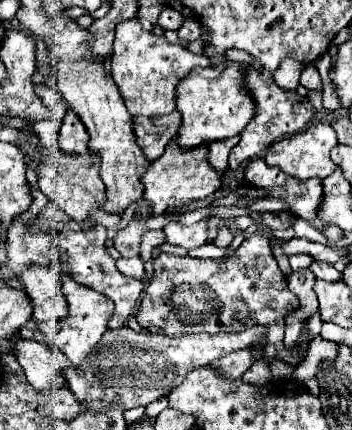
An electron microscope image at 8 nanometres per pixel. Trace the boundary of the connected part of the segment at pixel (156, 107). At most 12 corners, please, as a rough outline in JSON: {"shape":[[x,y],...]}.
{"shape":[[136,18],[116,26],[112,78],[132,116],[174,112],[204,54]]}

